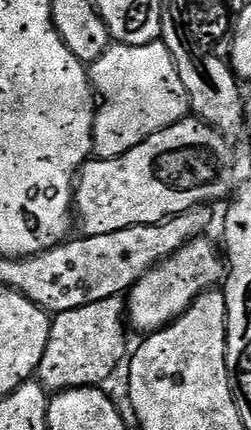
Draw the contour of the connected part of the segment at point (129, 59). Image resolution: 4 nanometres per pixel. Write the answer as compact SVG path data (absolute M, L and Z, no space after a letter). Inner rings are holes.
M157 40L145 46L109 45L98 61L91 63L90 77L92 89L96 91L98 109L96 123L92 129L92 140L100 146L105 155L115 156L130 152L128 142L136 146L146 140L154 132L162 132L162 128L170 128L184 118L189 117L190 103L186 88L182 88L182 76L178 76L178 68L174 64L174 56L164 47L163 41Z

